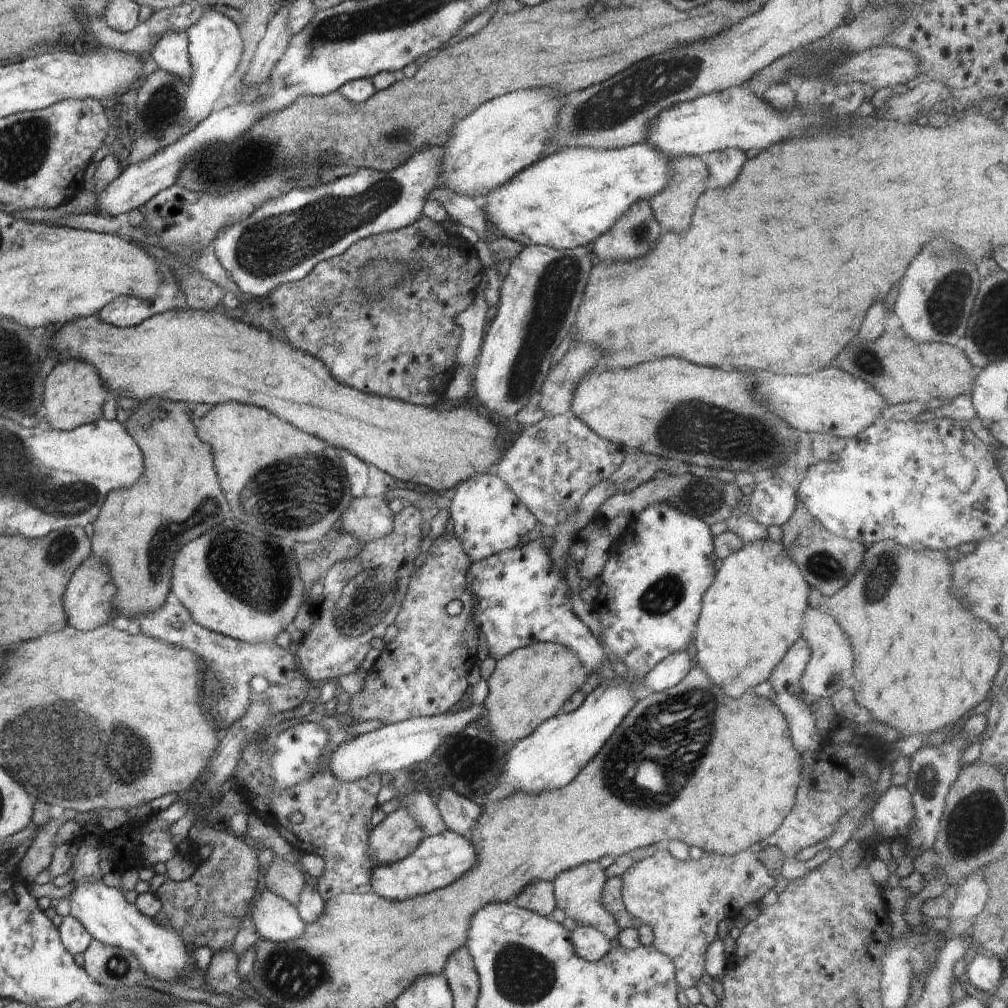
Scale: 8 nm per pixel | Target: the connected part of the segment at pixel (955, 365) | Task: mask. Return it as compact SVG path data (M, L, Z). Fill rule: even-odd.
M901 327L886 331L875 342L854 340L844 348L836 364L843 371L866 382L886 405L910 402L926 405L934 399L948 404L958 396L970 395L977 372L963 354L961 345L914 343L903 334Z

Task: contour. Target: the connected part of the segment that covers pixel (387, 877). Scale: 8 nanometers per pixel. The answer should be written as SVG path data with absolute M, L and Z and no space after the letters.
M447 829L441 834L425 837L420 845L402 861L390 865L378 865L371 873L371 889L387 900L406 901L438 891L454 883L477 862L469 836L459 836Z

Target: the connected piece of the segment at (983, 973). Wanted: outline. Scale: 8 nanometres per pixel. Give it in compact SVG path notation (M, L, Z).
M979 954L967 965L966 976L972 985L994 997L1004 965L1002 960L994 959L993 956Z

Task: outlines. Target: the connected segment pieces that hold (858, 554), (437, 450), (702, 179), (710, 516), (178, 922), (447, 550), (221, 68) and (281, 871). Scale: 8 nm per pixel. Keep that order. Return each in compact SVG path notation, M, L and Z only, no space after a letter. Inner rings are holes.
M800 500L792 517L782 528L784 537L780 544L786 548L788 556L798 566L809 587L817 589L822 595L833 596L839 592L857 572L864 559L866 546L828 533Z
M178 308L156 314L141 325L132 327L116 327L105 322L97 313L64 324L54 332L50 348L56 352L58 362L78 359L91 365L102 376L102 384L115 400L164 398L164 401L174 403L184 400L186 404L206 402L212 405L226 400L246 402L264 408L276 417L280 416L302 432L318 436L326 442L330 440L332 446L350 452L394 479L422 484L434 492L442 493L454 488L478 473L494 473L506 450L500 424L485 416L483 409L445 410L438 406L424 407L356 391L334 379L320 360L294 349L286 340L277 340L270 337L268 332L242 320L228 320L215 312Z
M683 155L682 157L672 158L673 162L673 180L671 184L662 190L662 193L656 194L650 199L649 206L653 211L653 216L660 227L666 229L666 232L676 232L680 236L686 234L690 220L692 220L692 212L696 206L698 198L705 194L708 188L712 188L709 171L704 164L704 158L690 157Z
M690 472L681 475L662 474L654 476L650 481L638 486L630 492L618 492L608 498L600 507L599 511L602 518L607 521L618 516L635 518L646 508L656 504L665 503L667 506L676 508L679 512L689 515L691 518L702 520L706 525L724 521L736 511L736 504L742 492L735 484L730 485L722 482L715 477L695 476Z
M253 813L249 814L247 837L254 840L254 846L246 844L240 836L220 832L211 825L195 821L188 839L199 846L210 844L210 857L197 863L196 872L188 880L174 882L168 879L154 892L161 901L161 910L155 917L157 922L179 933L191 954L205 946L213 952L233 949L242 918L257 896L257 859L260 851L268 849L272 855L284 856L296 849L286 836L266 825L260 816Z
M444 533L441 537L434 540L433 545L430 546L428 556L426 556L426 560L424 560L424 564L415 570L409 579L405 598L402 600L401 608L397 612L397 616L393 621L393 624L395 624L398 629L398 634L396 634L394 642L390 642L384 649L381 649L380 652L374 656L372 663L368 667L368 674L363 690L359 694L351 697L350 711L346 716L350 724L358 722L362 723L363 721L367 721L369 719L378 719L390 725L406 720L410 721L415 717L439 716L455 710L460 704L461 699L469 695L470 687L468 686L468 677L471 673L471 669L479 662L477 655L479 645L478 639L480 634L479 627L474 621L475 607L477 606L478 598L471 592L466 581L466 574L470 571L471 564L471 559L463 552L461 543L454 538L454 534ZM456 599L460 600L464 607L458 616L450 616L447 614L447 604Z
M206 11L192 24L191 28L188 28L185 34L187 35L187 52L192 75L187 84L183 122L179 123L178 126L170 126L162 134L162 140L150 136L138 138L134 142L134 148L132 148L130 156L128 156L128 162L138 163L151 158L156 152L183 138L191 129L194 129L202 120L205 120L214 111L214 103L220 96L222 86L224 86L226 80L234 72L242 71L244 67L241 62L243 39L241 38L240 26L230 18L217 12Z
M280 861L271 864L266 870L264 884L271 894L276 894L292 907L296 907L299 902L299 895L306 884L304 872L297 868L295 864Z

